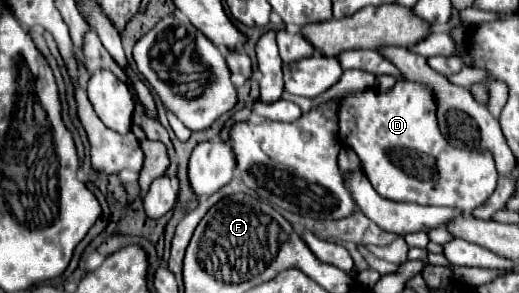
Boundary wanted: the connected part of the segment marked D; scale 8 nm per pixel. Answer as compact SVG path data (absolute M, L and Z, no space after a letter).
M396 81L396 87L392 87L390 91L386 93L380 93L376 89L368 89L368 91L362 91L362 93L350 93L342 99L340 107L338 107L338 117L340 117L340 129L338 129L338 137L340 141L354 149L356 155L360 157L362 161L362 169L366 173L366 177L370 175L370 183L372 187L386 199L390 201L406 201L406 199L422 199L422 201L410 201L410 203L418 203L418 205L440 205L440 207L456 207L460 211L474 211L476 207L480 207L488 197L490 193L494 193L496 189L496 181L498 181L498 173L496 173L496 167L494 167L494 159L490 153L476 153L476 151L462 151L462 149L456 149L452 147L440 133L438 129L438 123L436 123L436 105L434 105L434 97L432 93L422 87L422 85L416 85L416 83L408 83L408 81Z

